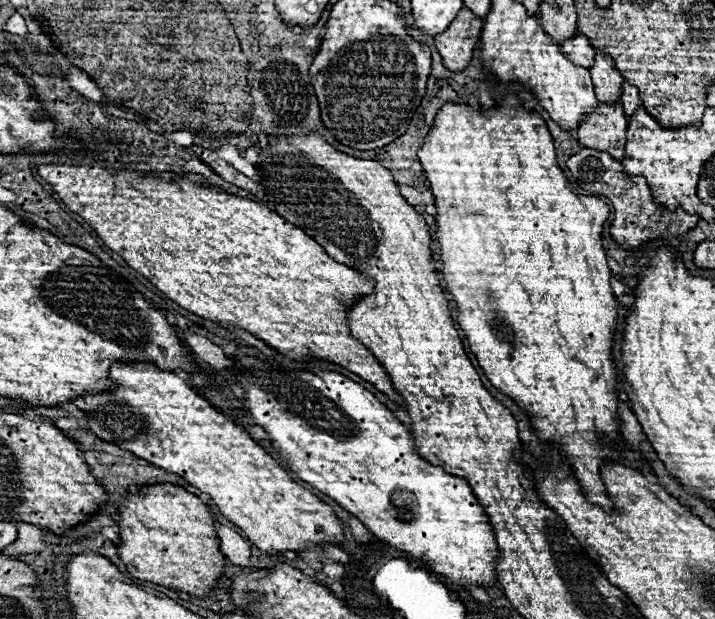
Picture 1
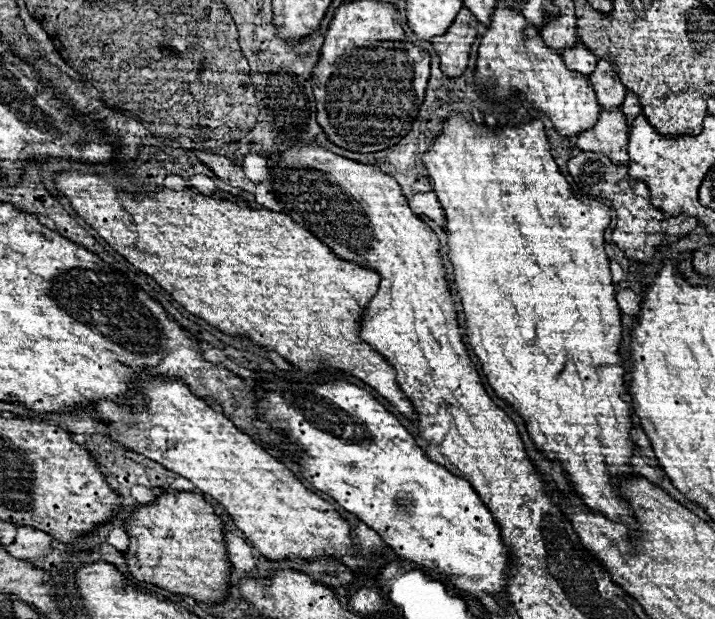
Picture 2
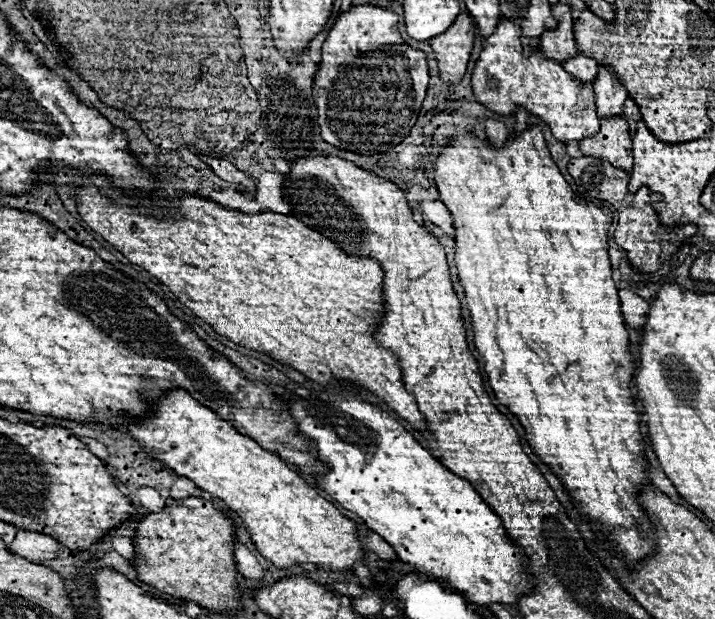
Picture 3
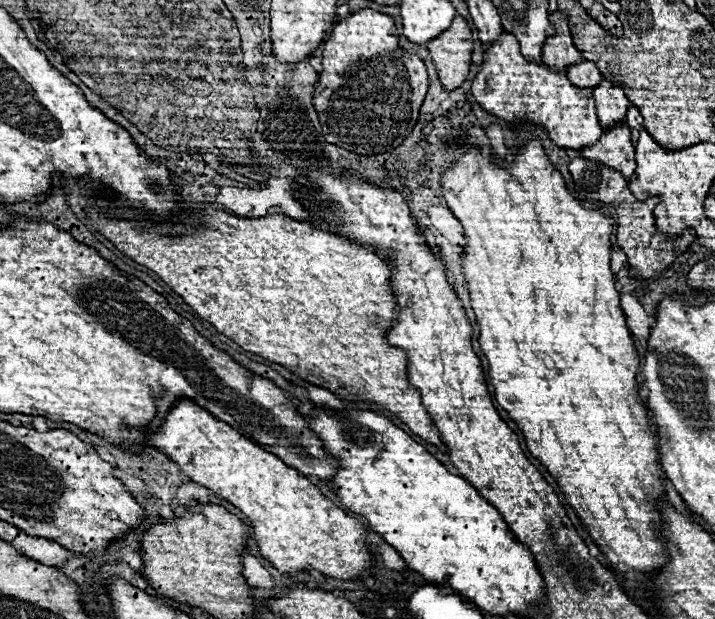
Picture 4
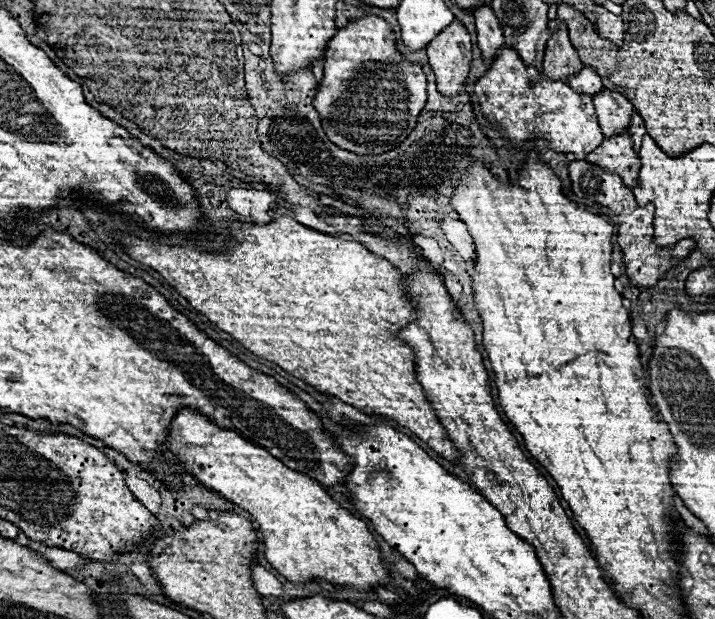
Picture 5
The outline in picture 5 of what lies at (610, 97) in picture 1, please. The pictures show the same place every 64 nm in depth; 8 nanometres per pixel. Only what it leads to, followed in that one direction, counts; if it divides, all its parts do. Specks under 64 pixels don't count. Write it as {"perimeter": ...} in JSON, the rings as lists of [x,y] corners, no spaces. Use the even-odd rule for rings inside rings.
{"perimeter":[[[604,88],[594,96],[594,106],[604,136],[616,136],[628,130],[634,108],[622,94]]]}

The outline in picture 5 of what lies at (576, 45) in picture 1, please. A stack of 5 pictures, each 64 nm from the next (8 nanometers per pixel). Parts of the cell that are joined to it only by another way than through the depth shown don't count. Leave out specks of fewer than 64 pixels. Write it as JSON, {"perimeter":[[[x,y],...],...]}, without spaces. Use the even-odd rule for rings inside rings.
{"perimeter":[[[584,66],[578,74],[570,76],[570,78],[568,78],[568,84],[570,84],[576,92],[590,94],[590,96],[598,94],[598,90],[604,88],[600,76],[598,76],[598,74],[594,72],[594,68],[590,68],[590,66]]]}

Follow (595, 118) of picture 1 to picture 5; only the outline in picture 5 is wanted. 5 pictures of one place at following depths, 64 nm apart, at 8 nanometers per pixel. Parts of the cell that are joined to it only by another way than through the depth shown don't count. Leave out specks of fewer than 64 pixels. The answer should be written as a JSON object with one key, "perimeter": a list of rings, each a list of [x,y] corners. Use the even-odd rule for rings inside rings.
{"perimeter":[[[628,132],[604,138],[604,142],[590,154],[586,154],[586,160],[592,164],[598,164],[600,168],[614,172],[622,176],[626,186],[634,186],[638,180],[640,162],[632,148],[632,138]]]}

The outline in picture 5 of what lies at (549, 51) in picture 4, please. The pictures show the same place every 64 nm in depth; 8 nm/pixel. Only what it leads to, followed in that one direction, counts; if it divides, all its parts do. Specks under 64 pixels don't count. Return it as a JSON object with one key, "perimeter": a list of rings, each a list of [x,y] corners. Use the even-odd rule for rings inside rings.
{"perimeter":[[[564,22],[554,30],[552,38],[546,44],[546,54],[544,54],[544,74],[548,78],[558,78],[566,80],[572,74],[576,74],[582,68],[582,62],[578,58],[578,52],[570,44],[568,30]]]}

